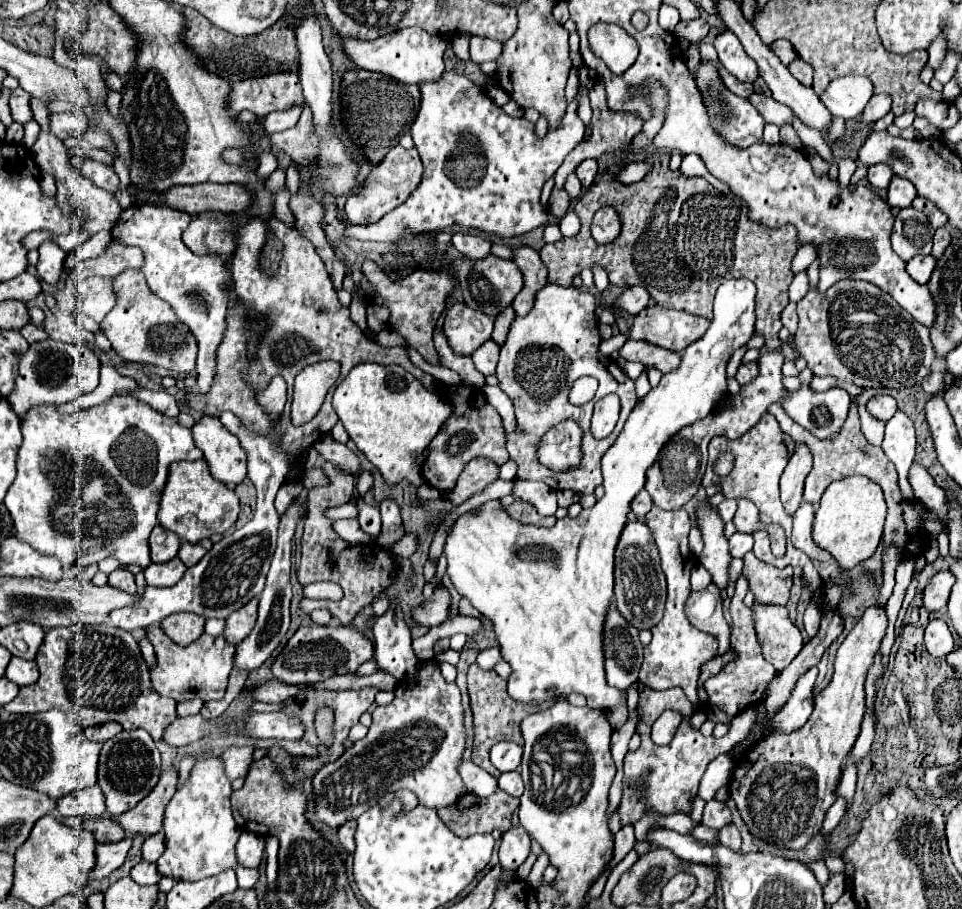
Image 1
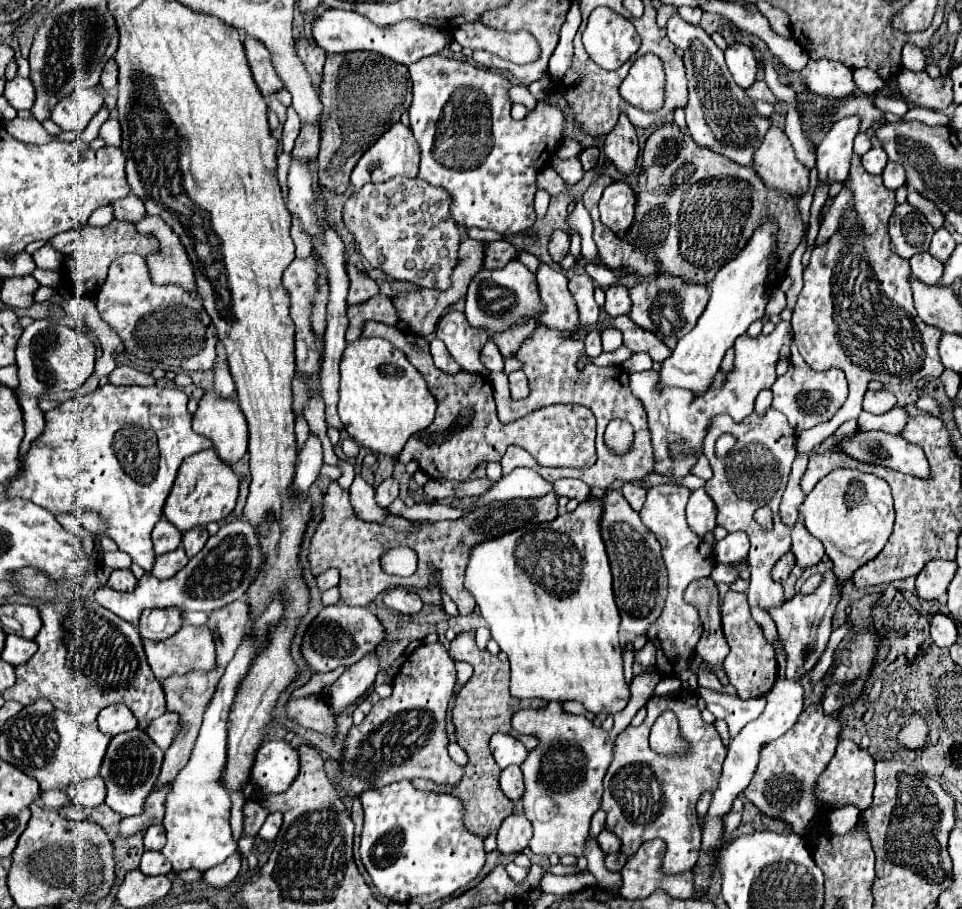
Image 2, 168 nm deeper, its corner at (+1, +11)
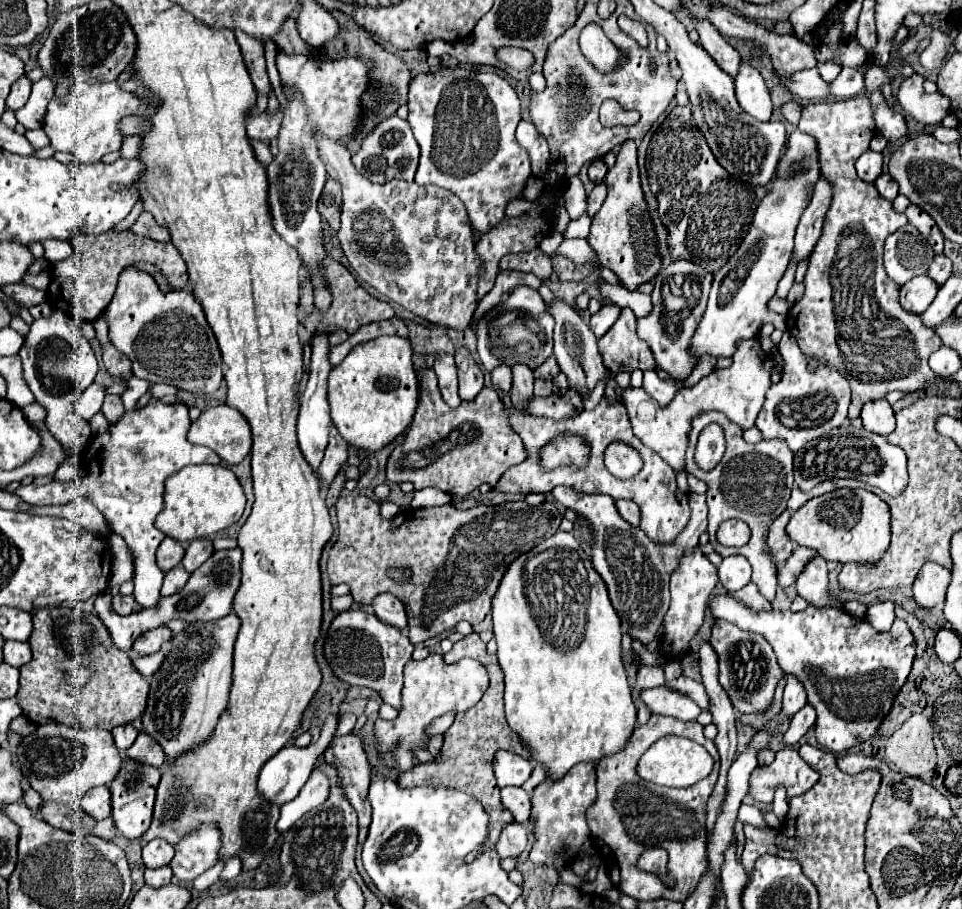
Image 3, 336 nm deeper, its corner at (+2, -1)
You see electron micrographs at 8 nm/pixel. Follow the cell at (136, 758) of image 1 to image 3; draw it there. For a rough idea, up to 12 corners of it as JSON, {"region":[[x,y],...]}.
{"region":[[124,761],[110,783],[112,819],[128,839],[152,821],[160,769]]}

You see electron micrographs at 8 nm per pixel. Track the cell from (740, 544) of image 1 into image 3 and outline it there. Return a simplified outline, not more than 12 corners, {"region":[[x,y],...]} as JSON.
{"region":[[740,555],[726,557],[718,577],[726,591],[750,583],[750,563]]}

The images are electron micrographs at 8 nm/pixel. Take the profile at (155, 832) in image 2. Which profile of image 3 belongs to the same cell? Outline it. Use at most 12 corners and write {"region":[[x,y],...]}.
{"region":[[154,839],[142,849],[142,861],[150,869],[168,865],[174,847]]}

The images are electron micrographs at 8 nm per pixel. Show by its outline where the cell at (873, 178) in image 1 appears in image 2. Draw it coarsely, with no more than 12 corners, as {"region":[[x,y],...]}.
{"region":[[881,147],[861,157],[867,173],[881,175],[887,153]]}

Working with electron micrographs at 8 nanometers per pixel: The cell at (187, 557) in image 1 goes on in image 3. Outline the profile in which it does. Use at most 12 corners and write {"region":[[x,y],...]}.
{"region":[[204,537],[186,547],[182,565],[196,571],[214,553],[212,539]]}

